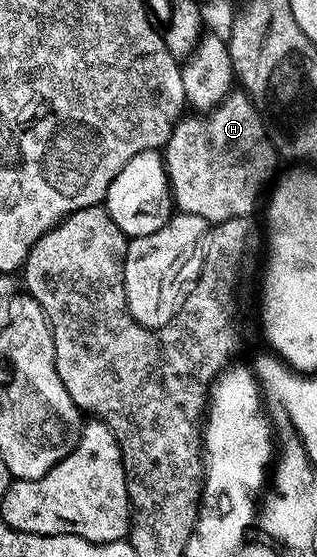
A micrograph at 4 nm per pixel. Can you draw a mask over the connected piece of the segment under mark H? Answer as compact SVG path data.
M244 91L230 93L204 115L182 116L163 147L174 206L180 212L199 215L207 223L250 216L265 184L267 189L274 180L277 157L266 118Z

